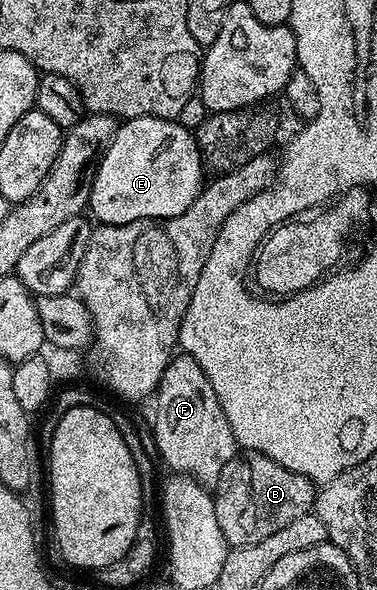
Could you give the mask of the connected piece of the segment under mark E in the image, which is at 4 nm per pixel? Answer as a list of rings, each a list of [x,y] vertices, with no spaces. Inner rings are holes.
[[[135,116],[133,120],[124,120],[117,127],[115,134],[112,135],[112,141],[108,143],[107,148],[104,149],[102,155],[99,157],[98,163],[94,168],[94,175],[90,180],[88,208],[93,217],[95,217],[94,215],[97,216],[97,221],[100,224],[125,224],[126,222],[138,222],[139,220],[169,220],[186,211],[194,202],[194,198],[198,198],[200,189],[206,183],[206,175],[204,176],[204,172],[206,173],[205,162],[200,157],[200,148],[196,144],[195,135],[189,129],[182,127],[176,120],[163,120],[157,116]]]

